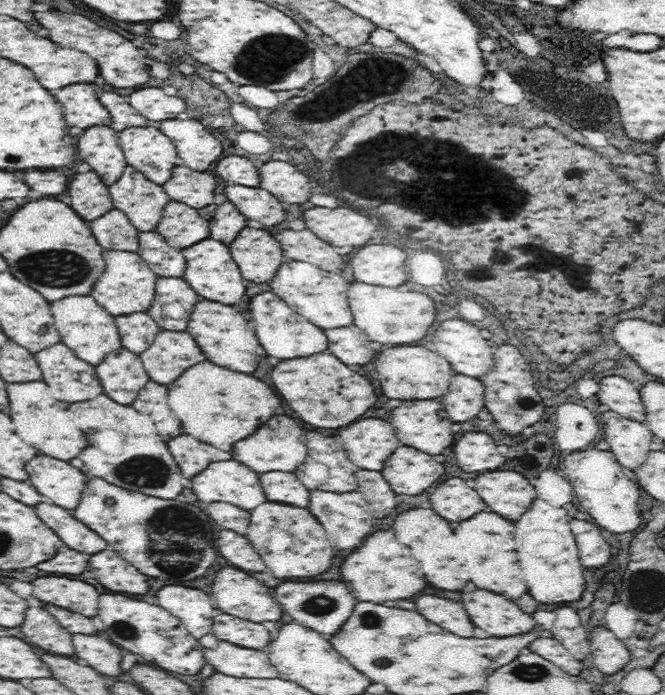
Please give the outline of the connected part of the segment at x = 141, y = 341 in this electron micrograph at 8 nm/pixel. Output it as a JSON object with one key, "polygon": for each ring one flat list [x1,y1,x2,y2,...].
{"polygon":[[146,312,122,314,116,318,116,326,120,330,120,340,124,348,134,354,144,354,144,350,148,350,156,336,162,332,158,322]]}

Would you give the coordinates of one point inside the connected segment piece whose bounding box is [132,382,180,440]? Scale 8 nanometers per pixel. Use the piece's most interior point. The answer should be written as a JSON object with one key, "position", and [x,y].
{"position":[153,400]}

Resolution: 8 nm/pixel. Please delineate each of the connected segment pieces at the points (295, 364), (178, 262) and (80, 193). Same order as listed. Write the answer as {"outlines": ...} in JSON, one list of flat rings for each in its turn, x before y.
{"outlines":[[[314,354,310,358,294,358,280,362,272,372,272,384,286,404,308,424,316,428,340,428,356,422,376,404,372,384,352,372,332,354]],[[140,232,138,234,140,248,138,254,150,266,150,270,160,278,184,278,186,272,186,258,180,250,174,250,166,244,162,234,154,232]],[[90,170,86,174,76,174,68,186,70,206,82,220,102,218,106,212,114,210,110,188,102,178]]]}

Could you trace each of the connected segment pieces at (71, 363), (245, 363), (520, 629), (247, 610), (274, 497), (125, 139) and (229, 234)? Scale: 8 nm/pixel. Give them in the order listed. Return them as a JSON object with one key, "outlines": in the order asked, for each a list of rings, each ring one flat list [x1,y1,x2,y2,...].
{"outlines":[[[64,344,50,346,36,356,44,382,52,388,58,400,86,402,102,394,102,386,96,378,94,366,82,362]],[[200,300,190,316,188,332,198,342,200,350,206,354,206,358,218,366,226,366,228,370,238,370,242,374,252,374,258,366,258,356,264,356,260,352,260,344,254,336,252,324,238,314,232,306,224,306,212,300]],[[474,590,462,594,462,604,470,620,488,636,514,636,534,630,534,618,522,612,514,602,488,590]],[[222,568,216,572,214,582,212,582,212,594,218,602,218,608,222,610,222,614,232,614,236,618,244,618,250,622,272,622,278,624,284,616,282,606,268,594,268,588,258,582,256,578,252,578,250,574,236,570,236,568]],[[268,472,260,474,262,488,266,492,268,502,284,502,284,504,296,504,298,508,308,506,308,490,296,474,286,474,286,472]],[[130,126,122,130,120,146,126,154,128,166,134,166,138,172,142,172,146,178,150,178,158,186,164,186,172,178,172,170,180,164,174,142,166,134,162,134,162,130,158,130,156,126]],[[228,200,216,208,216,214,210,218,210,238,216,238,230,246,234,238,238,238,238,232,246,226,248,218]]]}

